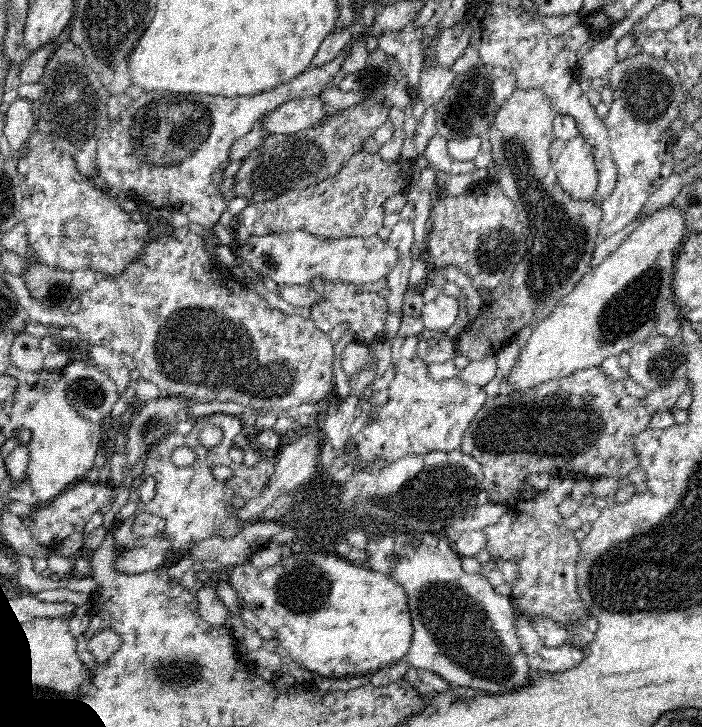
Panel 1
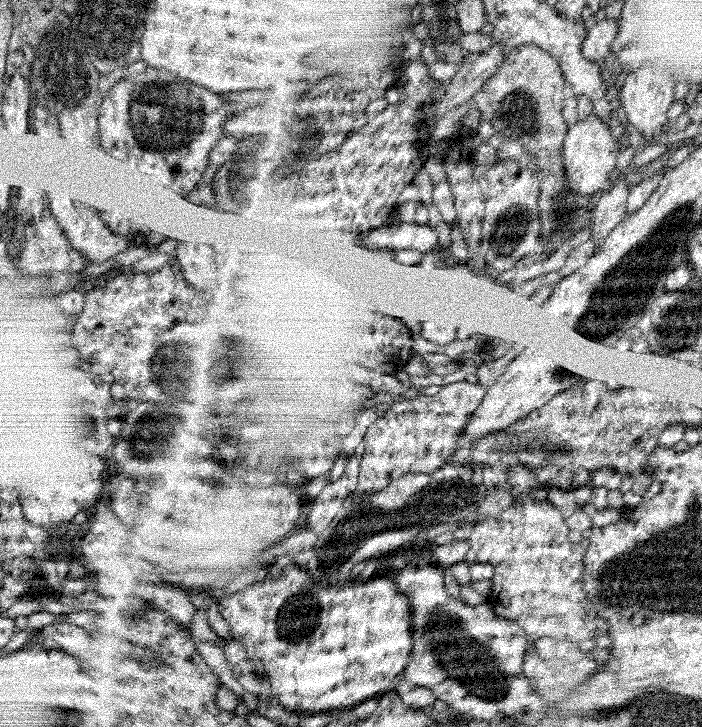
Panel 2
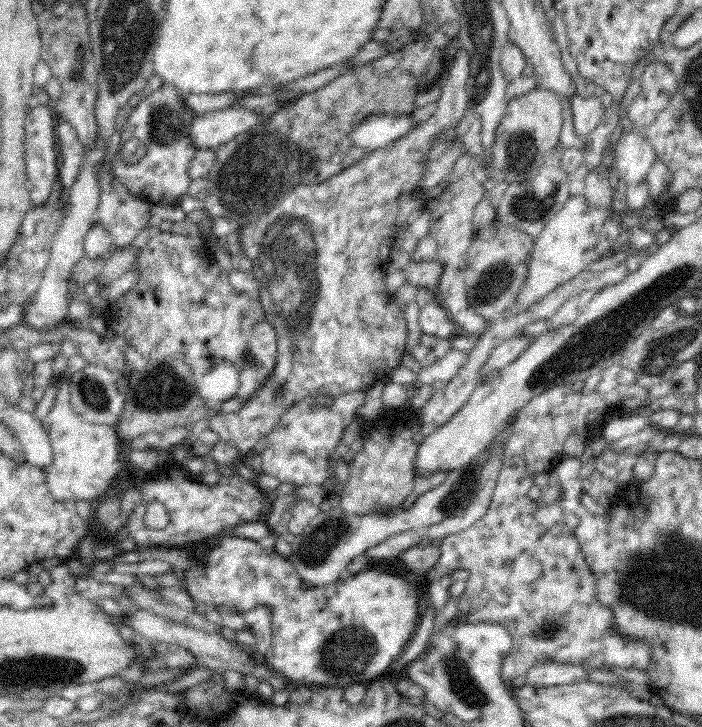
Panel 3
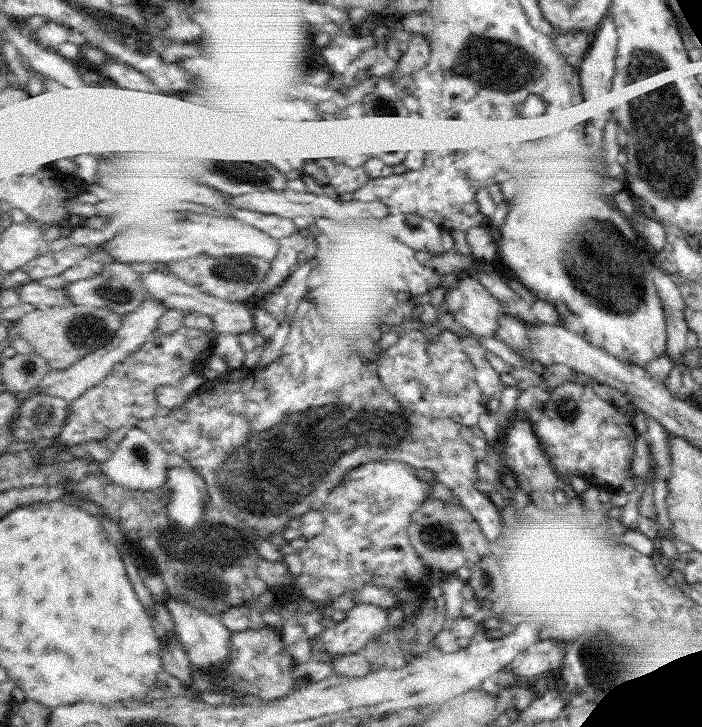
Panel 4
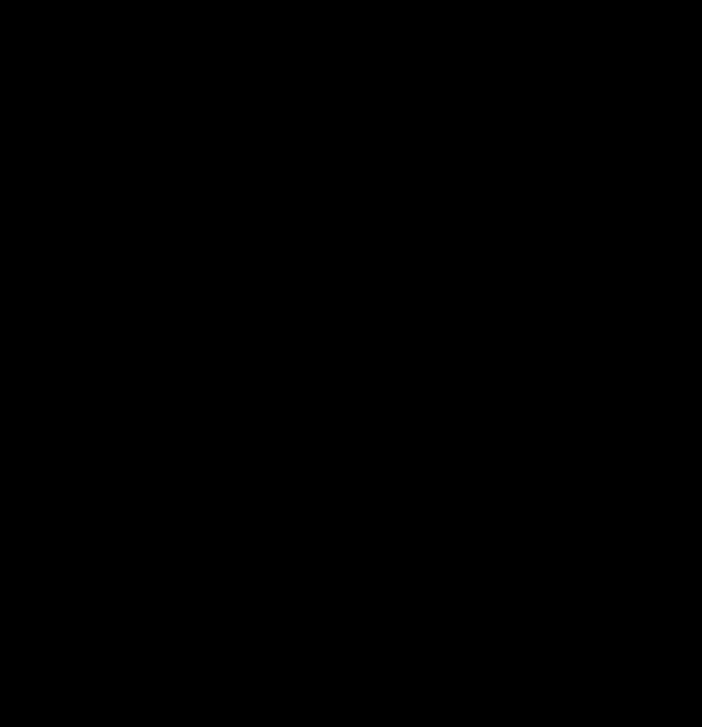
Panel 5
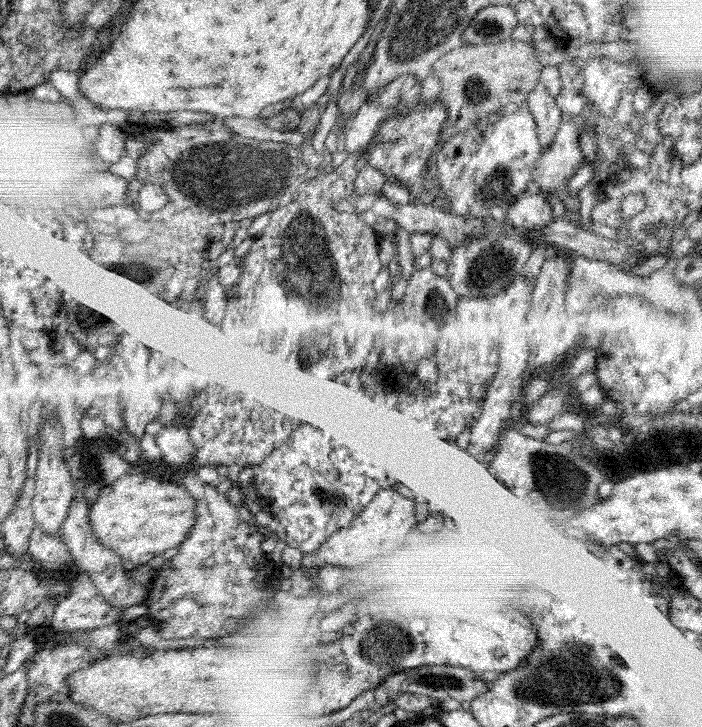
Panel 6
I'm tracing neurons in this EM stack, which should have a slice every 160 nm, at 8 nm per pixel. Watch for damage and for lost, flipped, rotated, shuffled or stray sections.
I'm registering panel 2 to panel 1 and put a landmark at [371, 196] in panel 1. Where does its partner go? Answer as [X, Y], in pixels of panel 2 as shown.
[377, 171]

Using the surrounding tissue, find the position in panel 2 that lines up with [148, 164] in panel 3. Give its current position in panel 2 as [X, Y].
[139, 158]

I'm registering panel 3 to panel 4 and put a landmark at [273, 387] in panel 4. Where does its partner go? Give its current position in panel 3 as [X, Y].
[359, 290]

